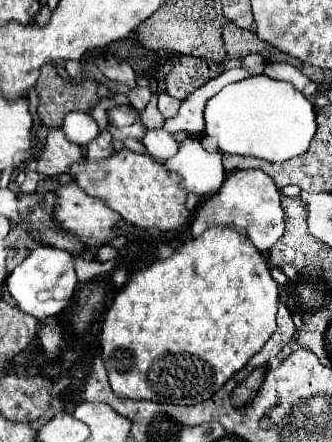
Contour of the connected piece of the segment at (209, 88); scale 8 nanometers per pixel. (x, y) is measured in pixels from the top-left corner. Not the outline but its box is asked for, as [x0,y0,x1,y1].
[165,68,252,136]

